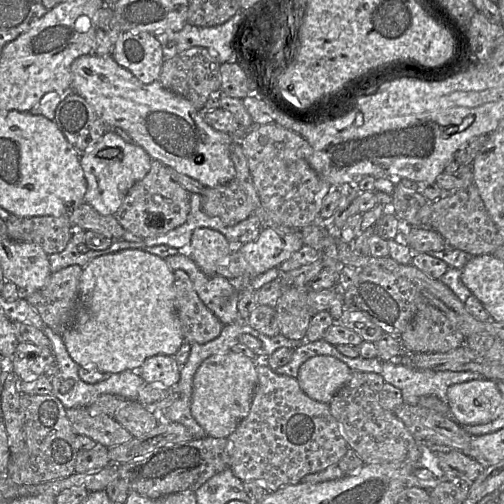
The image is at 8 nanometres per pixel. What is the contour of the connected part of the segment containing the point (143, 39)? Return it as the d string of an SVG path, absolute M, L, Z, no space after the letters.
M122 32L112 57L144 84L159 80L164 63L162 46L150 32Z

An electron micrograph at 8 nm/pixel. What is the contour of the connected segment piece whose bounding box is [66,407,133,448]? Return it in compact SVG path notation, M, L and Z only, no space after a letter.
M87 407L70 408L66 416L77 435L84 435L107 448L125 444L133 436L113 417L92 415Z

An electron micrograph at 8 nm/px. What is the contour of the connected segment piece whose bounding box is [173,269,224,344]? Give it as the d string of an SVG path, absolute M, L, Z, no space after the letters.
M178 269L173 275L175 307L184 341L205 344L214 340L224 325L200 300L185 271Z

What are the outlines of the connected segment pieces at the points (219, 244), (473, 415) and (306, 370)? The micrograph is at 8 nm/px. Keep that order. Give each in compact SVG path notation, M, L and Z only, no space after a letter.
M197 228L186 250L197 266L207 275L216 275L217 268L227 265L227 256L231 253L229 242L219 231L210 228Z
M495 380L454 384L447 396L450 416L461 426L489 423L502 411L502 395Z
M319 355L300 366L296 380L308 397L329 404L351 375L352 370L344 362L333 356Z

